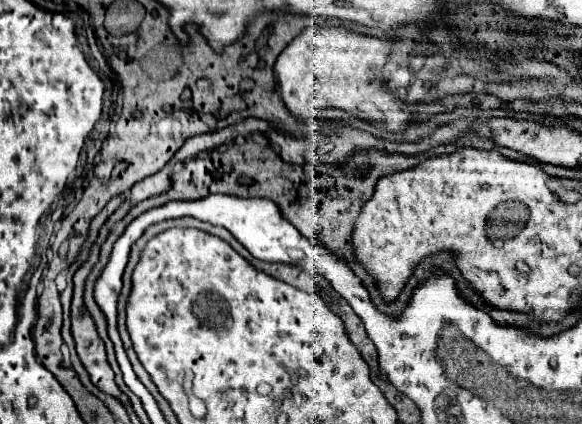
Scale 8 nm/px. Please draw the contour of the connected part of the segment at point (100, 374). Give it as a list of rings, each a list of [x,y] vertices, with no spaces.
[[[101,227],[99,229],[99,237],[95,239],[95,243],[93,243],[93,247],[91,247],[91,251],[89,251],[89,257],[87,257],[87,261],[75,271],[75,275],[73,275],[73,301],[71,301],[71,335],[73,335],[73,339],[75,339],[75,349],[77,349],[77,355],[79,355],[79,359],[81,359],[81,363],[83,363],[83,367],[87,369],[87,373],[89,373],[89,377],[91,377],[91,381],[93,381],[93,385],[97,387],[97,389],[101,389],[103,393],[109,393],[109,395],[113,395],[115,399],[119,399],[119,387],[115,385],[115,375],[113,375],[113,371],[111,371],[111,367],[109,367],[109,363],[107,363],[107,357],[105,357],[105,345],[103,345],[103,341],[99,339],[99,335],[97,335],[97,331],[95,331],[95,325],[93,325],[93,319],[91,319],[91,315],[85,311],[85,307],[83,307],[83,283],[85,283],[85,277],[89,275],[89,271],[91,271],[91,267],[97,263],[97,257],[99,257],[99,247],[101,247],[101,243],[105,241],[105,237],[107,237],[107,233],[109,233],[111,229],[107,229],[107,227]]]

